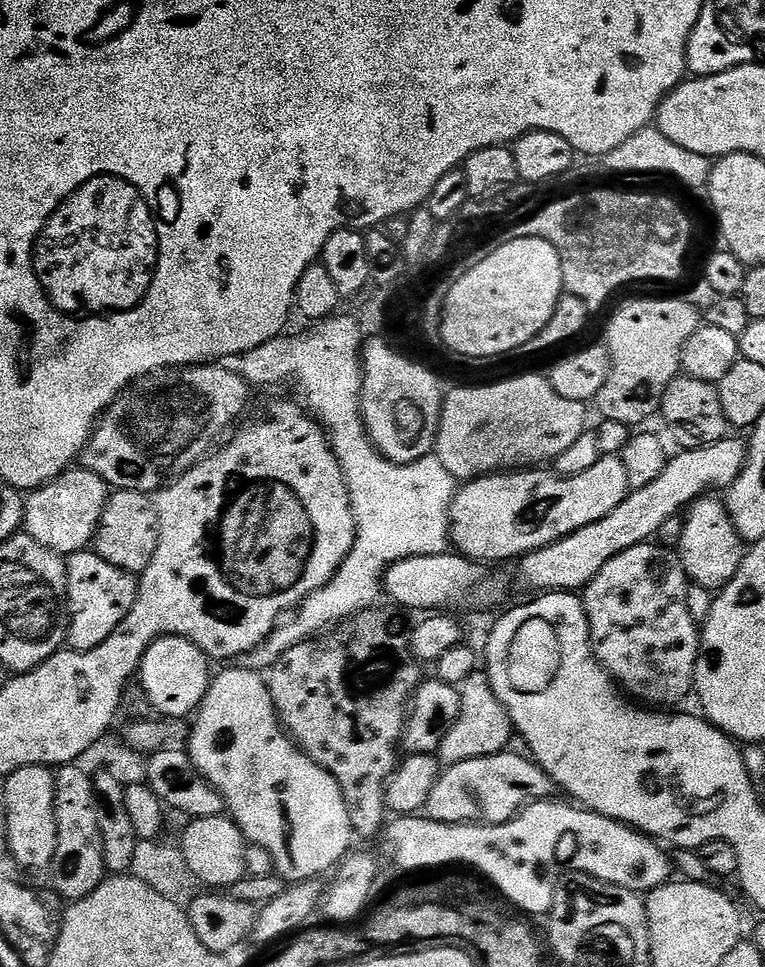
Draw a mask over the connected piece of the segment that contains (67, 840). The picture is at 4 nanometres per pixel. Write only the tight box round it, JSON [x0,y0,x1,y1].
[50,763,106,901]

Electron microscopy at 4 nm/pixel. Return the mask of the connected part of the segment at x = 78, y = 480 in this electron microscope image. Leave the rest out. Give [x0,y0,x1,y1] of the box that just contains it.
[23,466,110,552]

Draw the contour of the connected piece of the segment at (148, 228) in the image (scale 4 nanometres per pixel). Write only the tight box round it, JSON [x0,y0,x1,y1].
[32,176,158,314]

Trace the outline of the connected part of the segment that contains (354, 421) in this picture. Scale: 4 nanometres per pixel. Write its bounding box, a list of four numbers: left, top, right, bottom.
[234,314,458,670]

